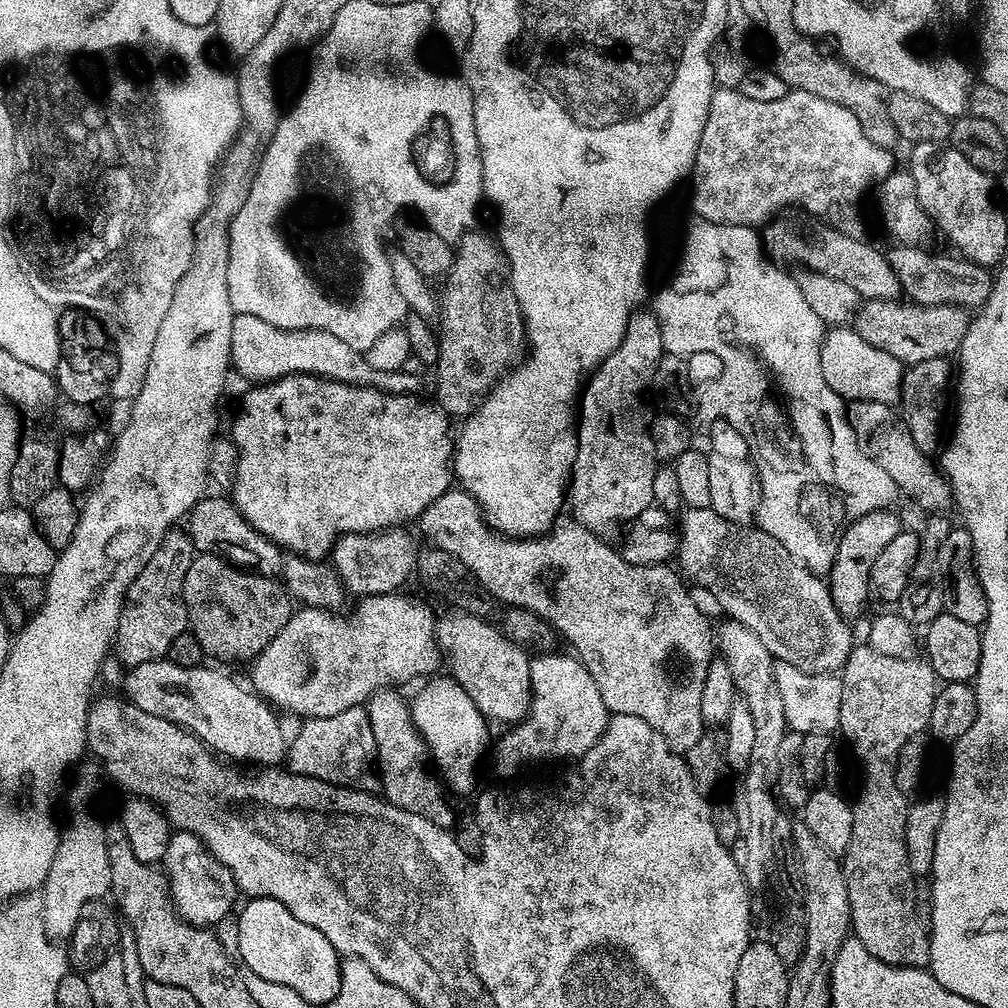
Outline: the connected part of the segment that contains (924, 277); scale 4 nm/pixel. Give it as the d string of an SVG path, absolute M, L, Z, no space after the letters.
M895 245L894 249L887 251L888 262L891 264L895 274L897 275L901 291L913 303L924 305L958 305L960 308L967 308L969 310L976 310L983 307L985 301L988 300L992 292L993 275L983 266L973 263L966 258L950 258L948 256L936 256L930 254L920 246L905 246Z

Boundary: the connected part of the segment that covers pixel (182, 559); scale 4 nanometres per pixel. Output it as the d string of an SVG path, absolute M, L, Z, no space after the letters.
M169 531L158 550L149 558L148 565L140 571L138 578L134 578L124 595L124 608L120 612L114 644L117 649L120 647L120 656L128 666L163 657L171 649L174 640L188 628L184 579L186 570L190 570L194 549L193 537L185 532Z

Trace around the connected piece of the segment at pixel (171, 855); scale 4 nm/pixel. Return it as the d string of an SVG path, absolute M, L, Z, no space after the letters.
M173 831L166 846L162 871L166 877L166 891L180 919L193 926L216 926L229 919L231 912L228 911L238 897L236 881L222 871L221 865L194 833Z

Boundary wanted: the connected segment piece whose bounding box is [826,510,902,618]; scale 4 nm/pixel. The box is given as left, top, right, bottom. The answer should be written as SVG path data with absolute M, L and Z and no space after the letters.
M881 510L858 518L836 543L836 556L827 573L826 583L831 588L837 610L845 618L853 618L852 616L858 615L863 610L868 594L870 596L874 558L878 558L878 554L882 554L882 550L886 550L886 546L890 546L890 542L894 542L894 538L898 538L902 530L902 524L894 513L892 510Z

